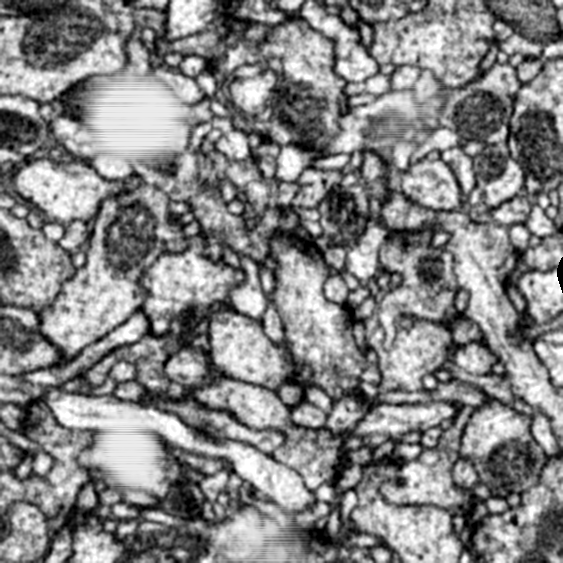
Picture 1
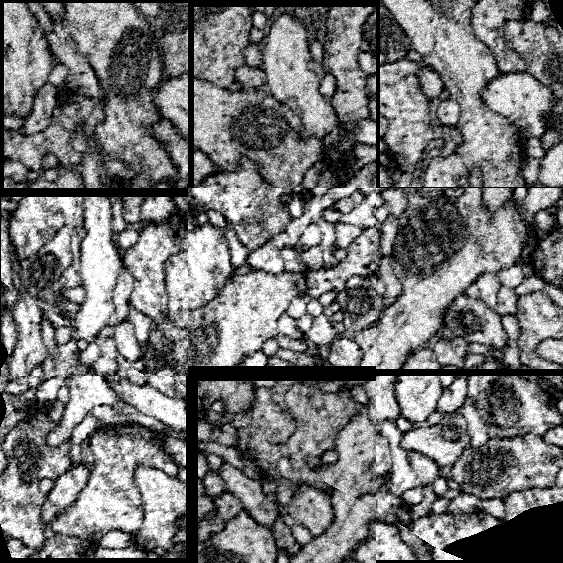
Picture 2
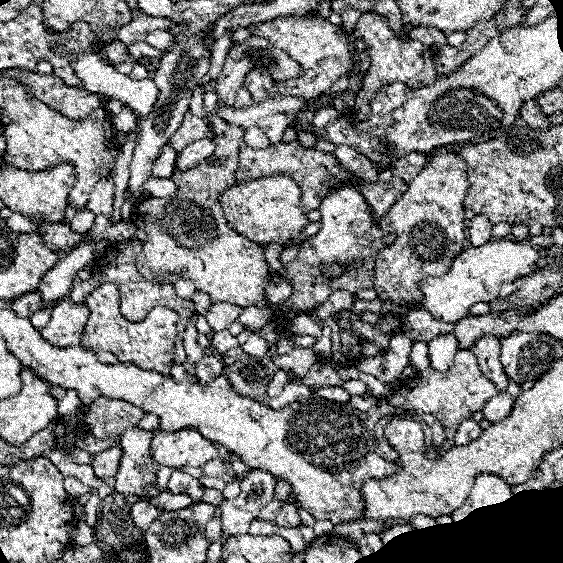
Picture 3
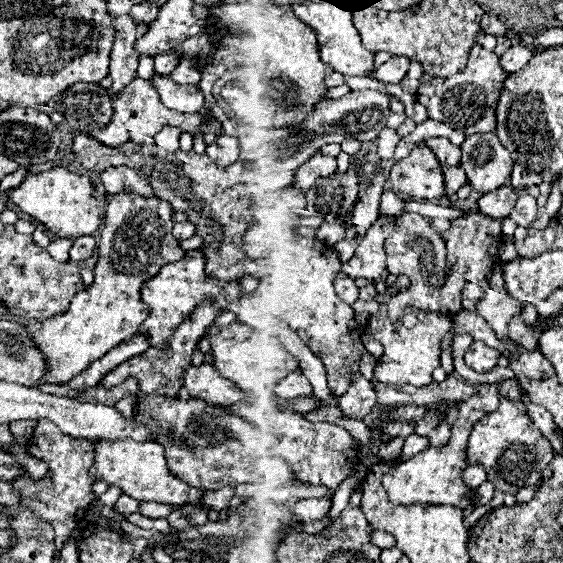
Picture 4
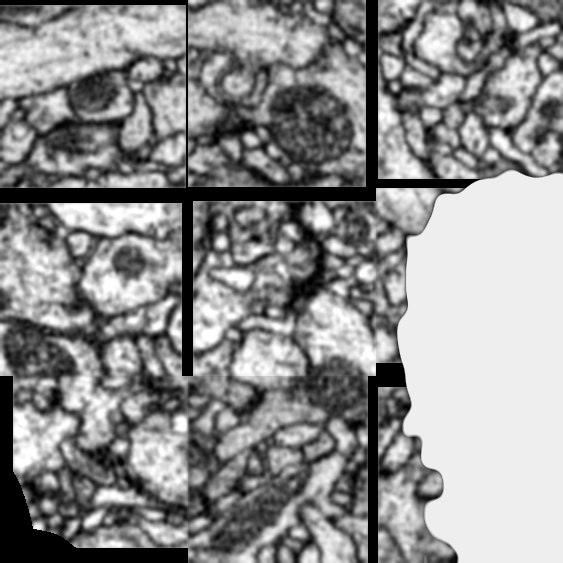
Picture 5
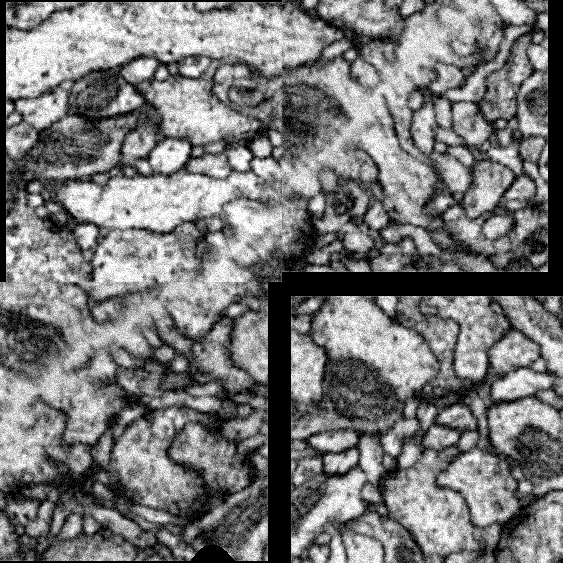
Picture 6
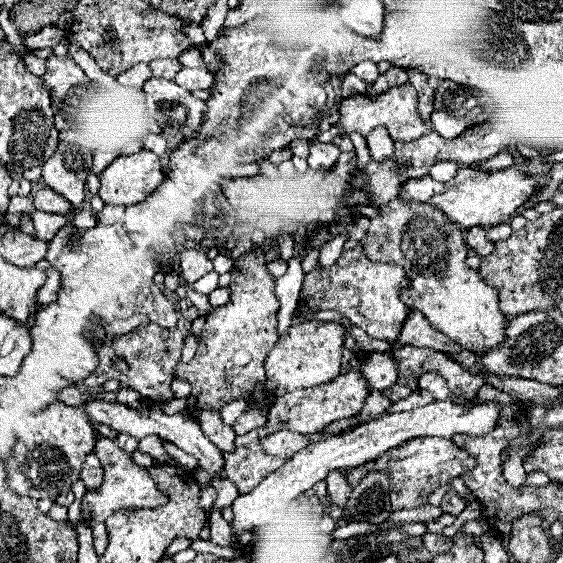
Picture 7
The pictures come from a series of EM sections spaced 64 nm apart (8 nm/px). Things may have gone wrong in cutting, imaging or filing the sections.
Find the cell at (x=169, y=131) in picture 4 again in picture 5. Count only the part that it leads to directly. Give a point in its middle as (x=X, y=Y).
(x=174, y=150)

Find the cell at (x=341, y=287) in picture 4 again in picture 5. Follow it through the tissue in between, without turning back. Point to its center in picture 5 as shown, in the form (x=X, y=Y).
(x=339, y=286)

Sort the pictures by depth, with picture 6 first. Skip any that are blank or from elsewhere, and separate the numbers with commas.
6, 5, 3, 2, 7, 1, 4

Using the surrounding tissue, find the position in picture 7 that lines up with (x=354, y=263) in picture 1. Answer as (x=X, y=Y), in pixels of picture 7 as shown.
(x=203, y=270)

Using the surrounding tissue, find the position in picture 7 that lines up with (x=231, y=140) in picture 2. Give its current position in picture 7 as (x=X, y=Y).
(x=423, y=280)

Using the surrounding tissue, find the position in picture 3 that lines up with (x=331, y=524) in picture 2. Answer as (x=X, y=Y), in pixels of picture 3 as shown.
(x=57, y=342)

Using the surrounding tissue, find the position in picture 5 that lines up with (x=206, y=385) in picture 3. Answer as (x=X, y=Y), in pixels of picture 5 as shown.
(x=386, y=215)

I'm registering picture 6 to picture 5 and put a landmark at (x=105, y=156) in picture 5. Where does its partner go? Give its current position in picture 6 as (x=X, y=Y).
(x=106, y=159)

